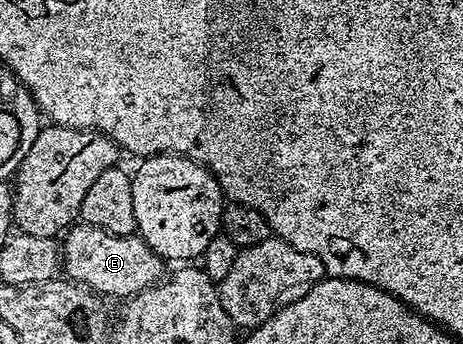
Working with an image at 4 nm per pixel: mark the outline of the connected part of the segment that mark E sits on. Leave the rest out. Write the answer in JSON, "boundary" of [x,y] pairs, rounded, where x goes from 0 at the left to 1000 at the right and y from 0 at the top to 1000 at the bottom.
{"boundary":[[[156,660],[143,677],[145,701],[136,698],[132,709],[132,779],[143,811],[177,826],[225,863],[266,860],[263,866],[292,860],[354,811],[354,756],[296,680],[246,686],[216,663],[171,660]]]}

